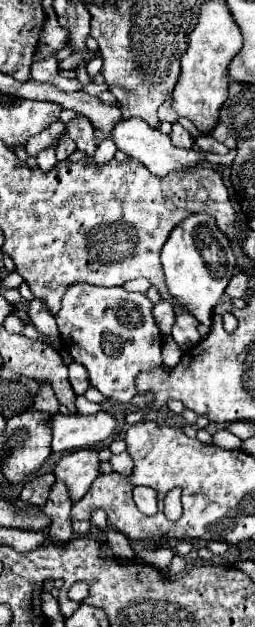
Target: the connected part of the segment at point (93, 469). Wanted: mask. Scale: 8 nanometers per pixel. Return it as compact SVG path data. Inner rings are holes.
M83 448L61 456L61 460L55 466L55 478L65 482L71 500L77 502L85 496L93 480L99 476L97 468L99 468L97 450Z

